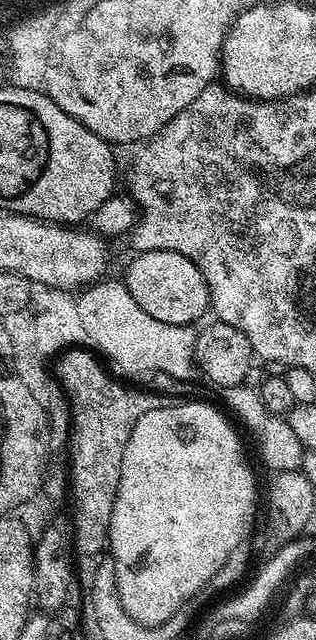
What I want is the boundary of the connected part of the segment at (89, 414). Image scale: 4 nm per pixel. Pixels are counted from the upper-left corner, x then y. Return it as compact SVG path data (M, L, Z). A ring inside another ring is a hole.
M74 345L63 351L52 367L70 403L68 491L70 495L78 491L78 499L116 499L124 449L136 421L152 409L170 407L176 399L158 391L125 387L102 368L103 360L93 350L83 347Z

